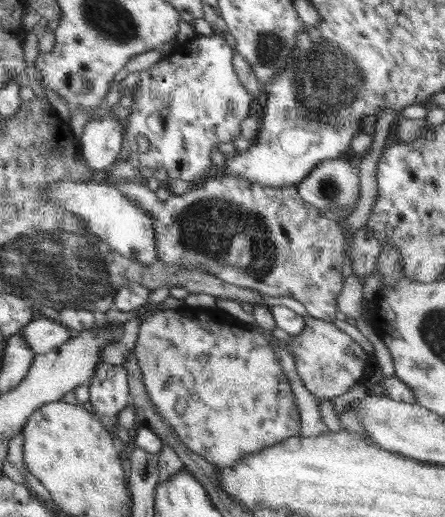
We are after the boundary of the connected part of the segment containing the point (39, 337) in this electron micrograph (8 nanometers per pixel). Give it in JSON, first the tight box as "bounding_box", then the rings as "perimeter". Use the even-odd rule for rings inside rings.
{"bounding_box":[20,316,72,355],"perimeter":[[[46,316],[28,322],[20,333],[35,355],[47,354],[72,338],[65,325]]]}

